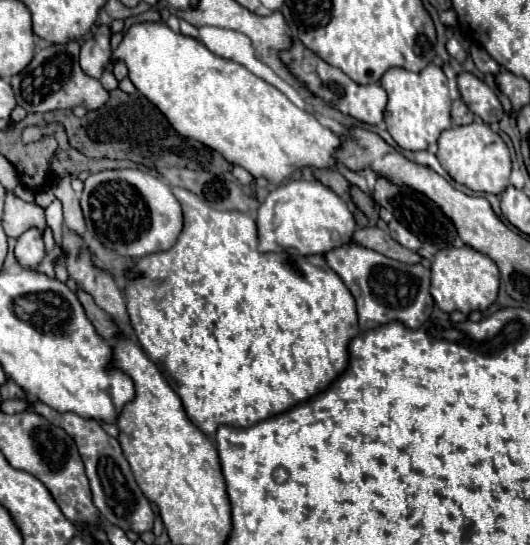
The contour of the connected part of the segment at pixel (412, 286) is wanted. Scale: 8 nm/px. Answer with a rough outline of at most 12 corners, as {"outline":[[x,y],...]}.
{"outline":[[358,243],[326,263],[362,289],[360,329],[430,317],[430,269]]}

